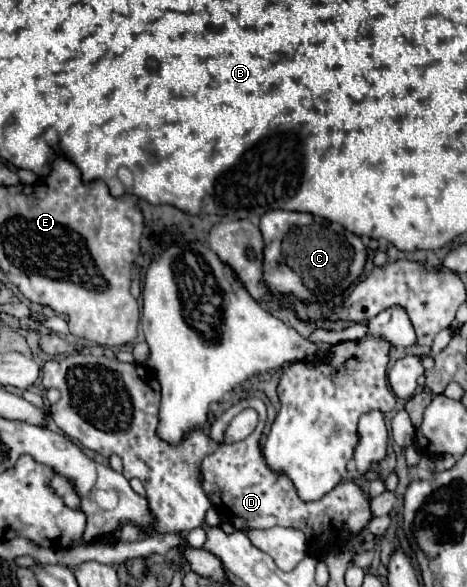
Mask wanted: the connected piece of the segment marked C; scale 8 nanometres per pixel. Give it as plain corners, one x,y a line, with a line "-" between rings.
269,210
261,216
259,228
265,242
263,280
271,294
295,296
303,304
329,304
337,296
343,296
351,288
351,284
363,274
367,248
357,234
347,232
339,224
305,212

